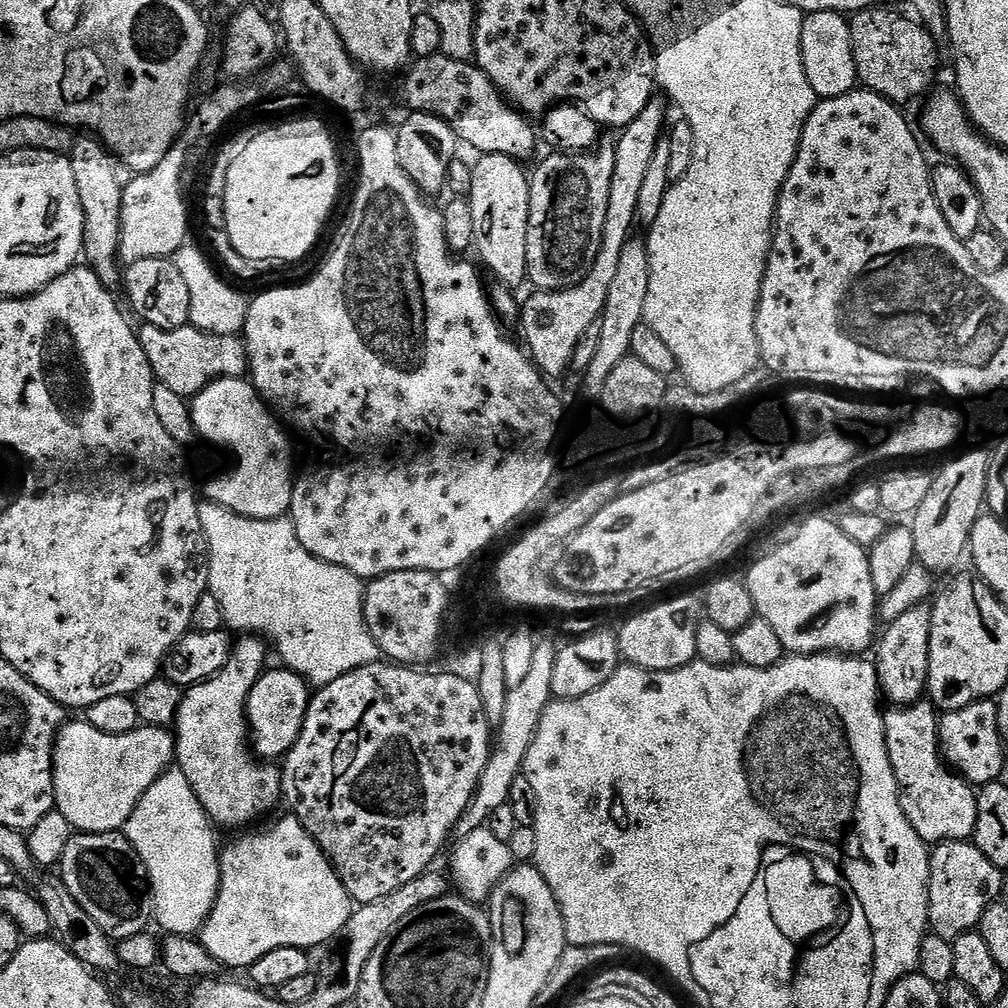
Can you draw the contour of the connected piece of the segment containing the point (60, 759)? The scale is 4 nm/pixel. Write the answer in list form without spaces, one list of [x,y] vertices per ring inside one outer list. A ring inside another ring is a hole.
[[[86,720],[80,722],[67,721],[60,731],[57,732],[56,741],[53,744],[52,754],[52,777],[54,778],[55,792],[55,811],[58,811],[66,818],[67,822],[75,831],[86,833],[110,833],[123,829],[124,824],[129,820],[130,814],[137,808],[137,802],[141,800],[141,796],[153,785],[153,782],[167,771],[171,764],[175,761],[175,735],[166,728],[158,728],[152,725],[139,725],[132,731],[128,731],[124,735],[106,734],[105,731],[98,730],[97,727],[90,726]]]

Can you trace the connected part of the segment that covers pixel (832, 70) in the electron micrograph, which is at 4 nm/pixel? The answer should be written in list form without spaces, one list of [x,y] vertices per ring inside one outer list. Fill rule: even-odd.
[[[810,12],[802,26],[802,62],[806,78],[820,100],[845,96],[857,87],[852,25],[838,12]]]

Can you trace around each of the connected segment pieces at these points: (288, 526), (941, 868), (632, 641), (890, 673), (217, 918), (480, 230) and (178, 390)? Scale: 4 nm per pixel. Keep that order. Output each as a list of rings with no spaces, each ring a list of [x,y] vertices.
[[[204,502],[200,508],[198,528],[202,533],[203,543],[204,540],[208,543],[206,588],[211,596],[218,598],[218,606],[222,606],[222,618],[229,629],[237,628],[240,634],[251,630],[266,638],[274,652],[276,647],[281,665],[290,656],[300,656],[300,662],[308,672],[308,683],[312,686],[329,684],[342,678],[342,674],[377,663],[381,659],[381,650],[368,633],[364,621],[365,585],[360,577],[339,568],[337,564],[327,564],[301,548],[296,541],[296,531],[291,519],[255,520],[231,512],[220,504]]]
[[[947,840],[931,849],[928,862],[928,922],[935,935],[954,941],[960,935],[973,931],[979,925],[982,914],[999,896],[1004,888],[1005,873],[978,850],[975,842],[966,840]]]
[[[680,596],[665,604],[656,604],[632,616],[618,631],[621,657],[629,665],[651,672],[669,672],[693,663],[696,654],[696,626],[701,623],[702,608],[692,596]]]
[[[927,603],[915,604],[903,612],[898,618],[887,621],[888,629],[879,637],[875,645],[874,663],[876,665],[876,676],[880,679],[880,691],[885,701],[889,700],[892,706],[907,706],[915,704],[925,695],[928,687],[928,667],[930,666],[930,622],[932,621],[932,609]]]
[[[288,814],[285,820],[280,820],[277,824],[270,825],[265,832],[252,831],[256,830],[245,831],[243,834],[237,835],[240,837],[233,844],[228,844],[225,848],[223,845],[222,851],[218,856],[220,861],[220,889],[216,894],[212,912],[205,918],[204,925],[198,932],[200,944],[225,969],[241,968],[241,970],[247,970],[252,967],[254,962],[258,962],[258,958],[262,958],[262,954],[270,954],[270,950],[278,950],[279,948],[313,950],[312,948],[318,947],[317,949],[319,949],[336,937],[338,930],[342,930],[342,926],[346,926],[346,922],[352,917],[354,911],[354,901],[342,886],[338,874],[332,868],[332,863],[324,857],[324,851],[314,842],[312,835],[296,821],[295,815]]]
[[[502,153],[481,155],[472,169],[473,186],[467,197],[468,204],[474,210],[474,248],[480,251],[485,264],[497,276],[496,280],[509,289],[516,290],[520,283],[528,280],[528,255],[526,238],[528,237],[528,219],[530,218],[530,176],[523,172],[521,161]]]
[[[149,324],[139,329],[138,335],[153,377],[174,394],[185,398],[195,396],[213,380],[221,380],[224,376],[243,377],[248,372],[248,352],[239,335],[216,336],[193,326],[162,330]]]

